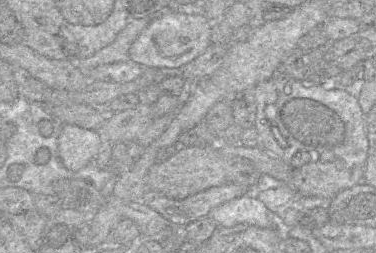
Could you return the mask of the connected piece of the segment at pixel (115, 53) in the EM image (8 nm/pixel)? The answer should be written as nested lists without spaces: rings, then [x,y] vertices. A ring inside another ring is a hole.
[[[151,18],[130,20],[127,26],[117,35],[116,39],[92,56],[81,61],[71,61],[88,74],[99,65],[125,62],[129,60],[129,49],[140,33],[147,27]]]

